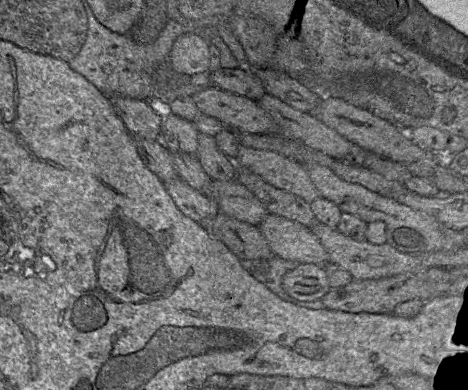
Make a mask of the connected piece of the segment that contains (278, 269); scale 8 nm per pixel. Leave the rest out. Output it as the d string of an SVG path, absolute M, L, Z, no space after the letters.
M276 255L263 259L240 260L240 263L254 279L262 283L282 300L311 310L324 308L321 299L315 301L298 301L289 296L283 289L282 279L284 275L296 268L299 263L279 258Z

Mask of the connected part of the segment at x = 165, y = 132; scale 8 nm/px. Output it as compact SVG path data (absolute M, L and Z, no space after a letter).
M168 111L162 113L160 140L169 152L195 155L198 147L198 132L193 122Z

